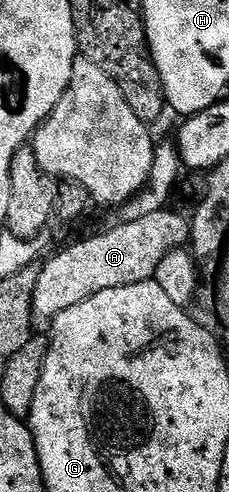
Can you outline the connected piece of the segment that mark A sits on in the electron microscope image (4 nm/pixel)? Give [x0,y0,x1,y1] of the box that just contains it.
[32,207,190,319]

